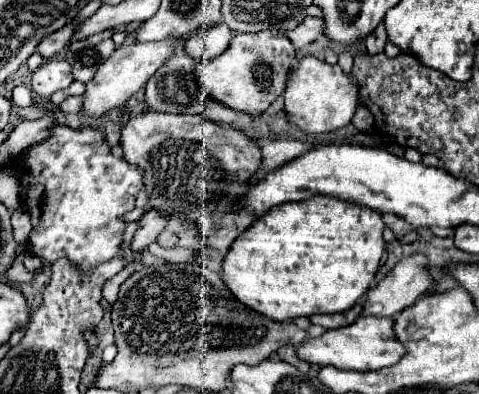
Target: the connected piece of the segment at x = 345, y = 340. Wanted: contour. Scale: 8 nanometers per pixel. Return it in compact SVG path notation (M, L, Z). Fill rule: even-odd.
M360 316L354 324L336 328L336 330L326 330L318 338L308 338L304 340L296 354L300 360L308 364L318 364L318 366L334 366L338 370L350 370L350 372L370 372L378 370L384 366L396 364L402 354L406 352L404 346L396 340L392 332L392 318L384 316Z

